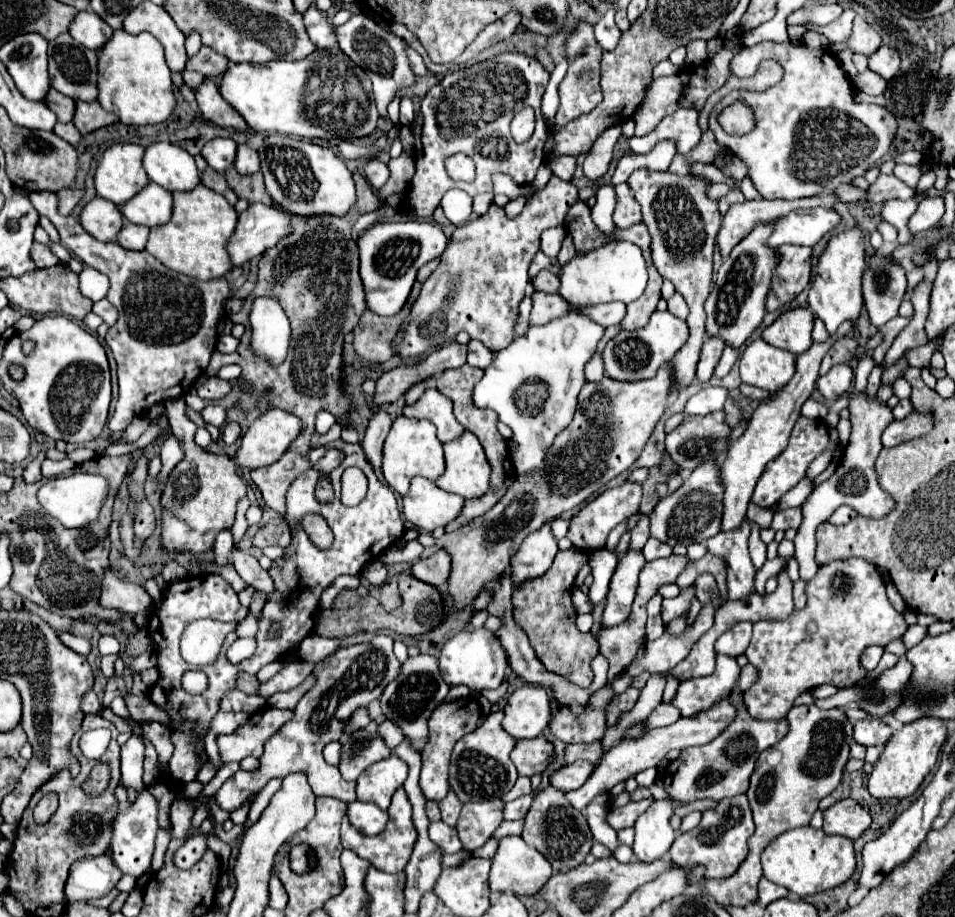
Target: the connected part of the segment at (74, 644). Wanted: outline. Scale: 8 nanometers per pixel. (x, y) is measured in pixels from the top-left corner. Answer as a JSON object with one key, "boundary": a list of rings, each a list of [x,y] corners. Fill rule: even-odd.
{"boundary":[[[60,634],[60,640],[62,640],[68,648],[72,648],[74,652],[78,652],[78,654],[82,654],[82,656],[88,656],[90,650],[92,650],[92,644],[90,644],[86,638],[82,638],[82,636]]]}

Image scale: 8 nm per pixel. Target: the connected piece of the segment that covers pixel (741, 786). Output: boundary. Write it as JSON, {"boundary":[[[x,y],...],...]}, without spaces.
{"boundary":[[[734,694],[734,704],[738,708],[738,716],[718,738],[714,738],[704,746],[682,750],[680,756],[664,770],[664,790],[672,800],[680,800],[680,802],[694,802],[700,798],[722,800],[736,794],[744,794],[748,790],[750,774],[754,770],[754,762],[758,754],[786,736],[788,724],[784,718],[754,720],[748,714],[740,694]]]}

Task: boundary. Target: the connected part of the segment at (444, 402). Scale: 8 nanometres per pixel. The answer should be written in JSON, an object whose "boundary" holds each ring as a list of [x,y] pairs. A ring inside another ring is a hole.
{"boundary":[[[428,386],[416,404],[404,406],[404,416],[430,420],[438,428],[438,440],[442,444],[456,440],[464,432],[464,426],[452,414],[452,400],[440,394],[434,386]]]}

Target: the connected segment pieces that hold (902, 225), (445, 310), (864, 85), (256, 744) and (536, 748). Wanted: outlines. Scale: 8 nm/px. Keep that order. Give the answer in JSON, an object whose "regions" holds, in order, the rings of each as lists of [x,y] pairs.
{"regions":[[[[914,196],[910,200],[888,200],[888,202],[884,202],[882,218],[898,230],[898,244],[910,242],[910,238],[912,238],[906,222],[914,214],[914,210],[918,208],[918,202],[920,202],[918,196]]],[[[552,176],[544,190],[540,190],[538,194],[528,198],[526,208],[518,216],[508,218],[502,206],[490,204],[490,208],[484,216],[478,216],[476,220],[470,220],[470,222],[458,226],[448,240],[448,246],[442,254],[438,268],[422,284],[422,292],[420,292],[418,300],[414,302],[410,316],[406,318],[406,322],[402,324],[402,328],[394,340],[396,354],[418,356],[422,352],[428,352],[430,348],[436,348],[436,346],[448,342],[458,332],[468,332],[474,340],[484,342],[494,352],[506,348],[514,340],[518,304],[526,296],[526,286],[530,282],[528,266],[540,248],[540,234],[544,232],[544,228],[562,226],[566,210],[574,202],[578,202],[578,188],[572,182],[564,182],[558,176]]],[[[866,70],[854,78],[854,86],[866,94],[884,94],[888,82],[872,70]]],[[[270,706],[256,712],[244,726],[236,728],[232,734],[218,734],[218,754],[222,762],[240,762],[246,756],[260,758],[264,744],[272,738],[288,720],[292,720],[290,710],[280,710]]],[[[544,736],[532,740],[518,740],[512,750],[512,762],[518,768],[520,776],[542,774],[554,756],[554,744]]]]}

